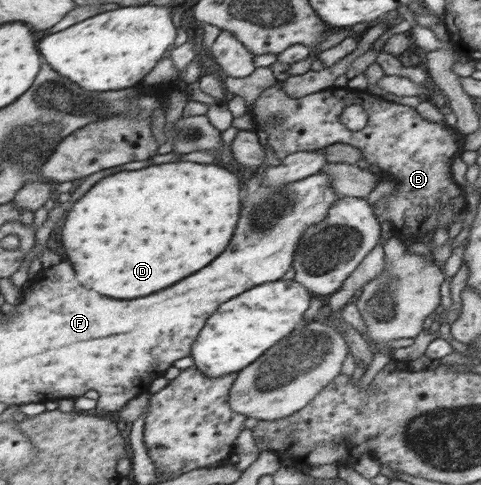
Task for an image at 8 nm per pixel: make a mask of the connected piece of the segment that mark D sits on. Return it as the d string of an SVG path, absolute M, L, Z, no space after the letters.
M180 161L180 163L164 163L164 165L154 165L154 167L146 167L140 171L122 171L116 173L108 179L102 179L88 195L84 195L68 213L64 229L62 229L62 243L64 249L68 253L68 259L72 261L72 265L76 265L76 273L80 273L80 281L84 281L84 285L88 285L98 293L104 293L106 297L116 297L116 299L138 299L138 297L146 297L152 295L156 291L162 291L166 287L176 285L178 281L194 275L196 271L208 267L220 253L226 251L228 243L232 241L232 233L236 231L238 219L240 219L240 211L242 211L242 197L240 197L242 185L240 179L218 165L200 165L200 163L190 163L190 161Z

